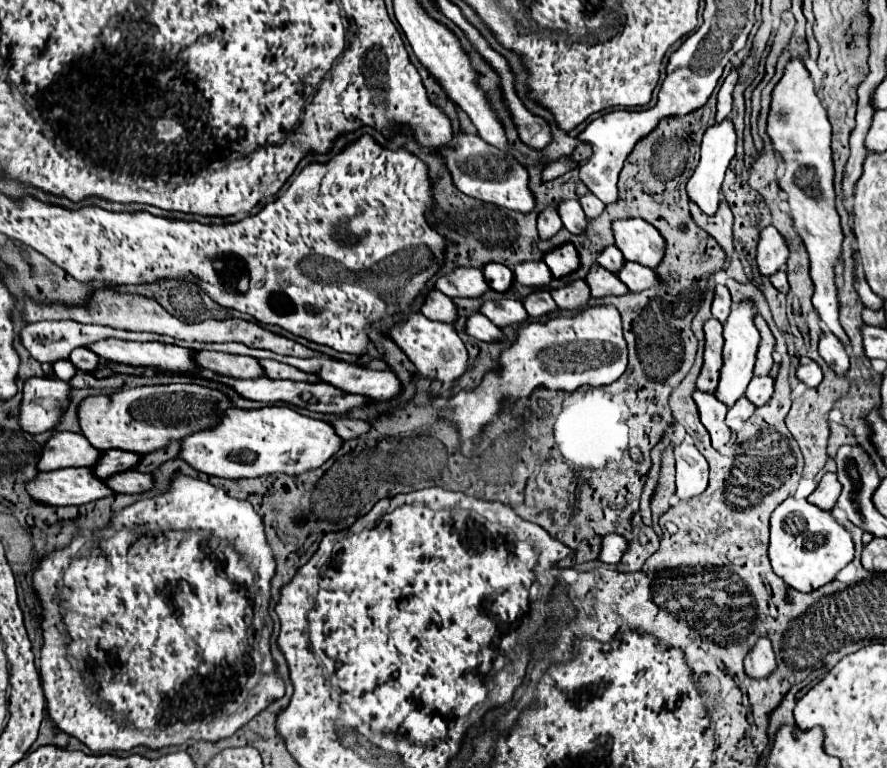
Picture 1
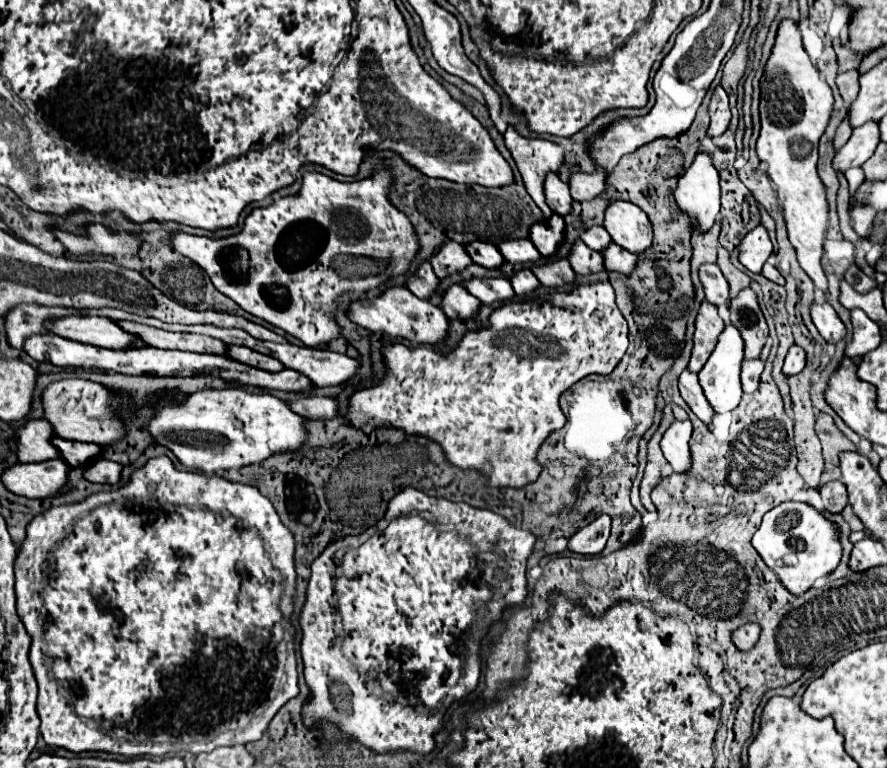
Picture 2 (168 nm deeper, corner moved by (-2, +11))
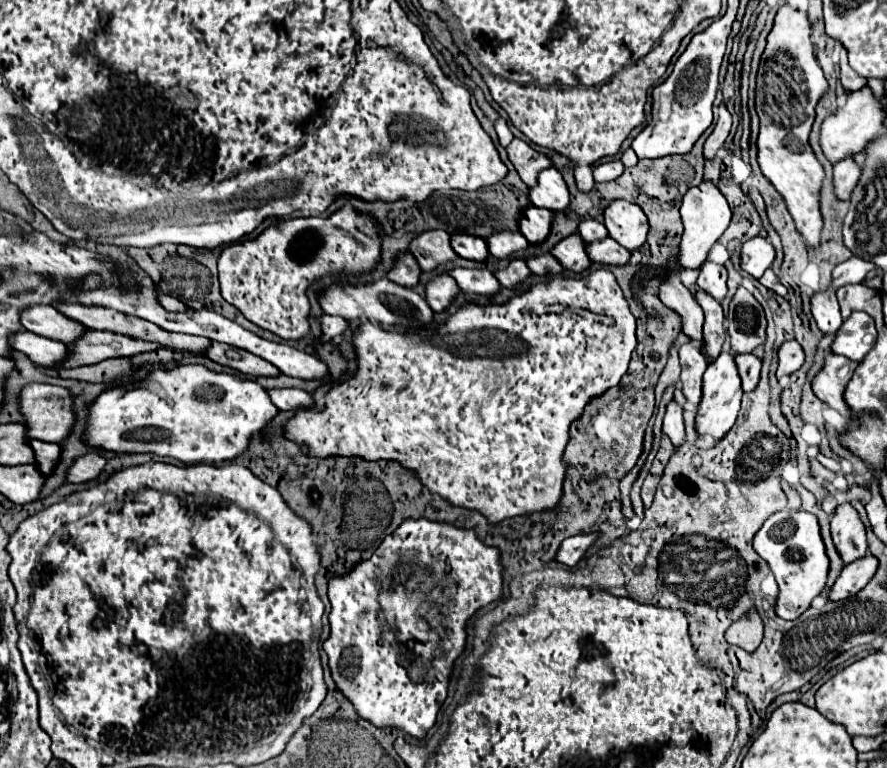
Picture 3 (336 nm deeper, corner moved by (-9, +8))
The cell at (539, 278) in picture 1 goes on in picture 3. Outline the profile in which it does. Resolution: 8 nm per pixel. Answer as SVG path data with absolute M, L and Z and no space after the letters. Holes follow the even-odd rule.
M495 233L495 237L487 237L487 243L491 255L499 259L507 259L529 247L529 241L521 233Z

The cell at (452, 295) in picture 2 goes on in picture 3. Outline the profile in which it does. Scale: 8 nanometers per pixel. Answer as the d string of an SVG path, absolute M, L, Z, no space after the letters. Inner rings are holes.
M451 275L435 277L425 291L425 299L435 313L443 313L455 301L457 295L459 295L459 285Z

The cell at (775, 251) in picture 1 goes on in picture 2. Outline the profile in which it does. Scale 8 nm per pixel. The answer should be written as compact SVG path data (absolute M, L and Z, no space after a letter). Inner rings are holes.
M756 226L744 240L740 242L740 254L738 260L742 266L746 266L750 272L760 274L764 262L772 254L772 242L768 238L768 232L764 226Z

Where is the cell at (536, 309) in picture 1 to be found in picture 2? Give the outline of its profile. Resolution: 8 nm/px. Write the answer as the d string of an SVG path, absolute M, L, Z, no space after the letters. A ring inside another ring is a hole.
M524 268L524 270L518 270L518 272L510 278L510 284L512 284L516 296L526 296L526 294L532 292L540 282L536 280L536 276L534 276L528 268Z

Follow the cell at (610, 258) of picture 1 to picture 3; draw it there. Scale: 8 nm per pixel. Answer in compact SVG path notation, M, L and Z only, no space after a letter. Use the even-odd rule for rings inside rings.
M583 221L579 225L579 235L583 237L585 243L595 243L595 241L601 241L601 239L609 237L605 225L599 223L599 221Z

